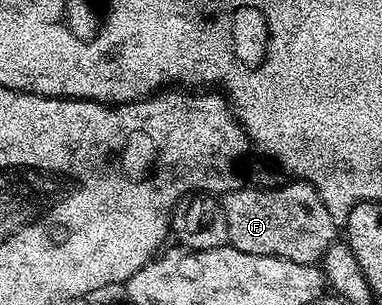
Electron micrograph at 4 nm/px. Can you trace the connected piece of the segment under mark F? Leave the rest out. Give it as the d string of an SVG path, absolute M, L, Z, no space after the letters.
M302 180L281 183L279 188L241 186L235 192L223 193L222 203L228 244L246 254L277 256L299 264L316 264L323 261L328 247L337 239L338 222L330 210L326 210L326 202L318 198L314 186Z

